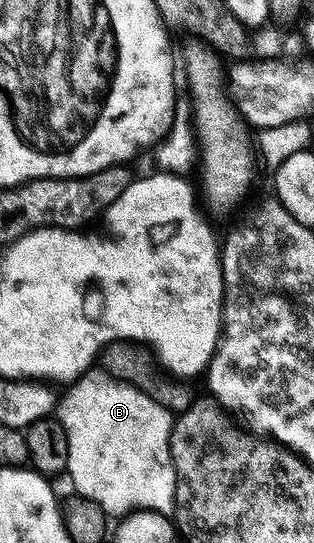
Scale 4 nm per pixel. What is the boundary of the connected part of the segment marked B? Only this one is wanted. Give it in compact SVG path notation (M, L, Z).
M105 369L86 371L63 391L66 392L56 403L56 418L68 437L66 469L68 479L74 482L73 490L99 503L110 517L125 517L137 510L157 511L159 515L169 516L174 510L174 486L178 480L170 459L171 412L140 388L110 375Z

